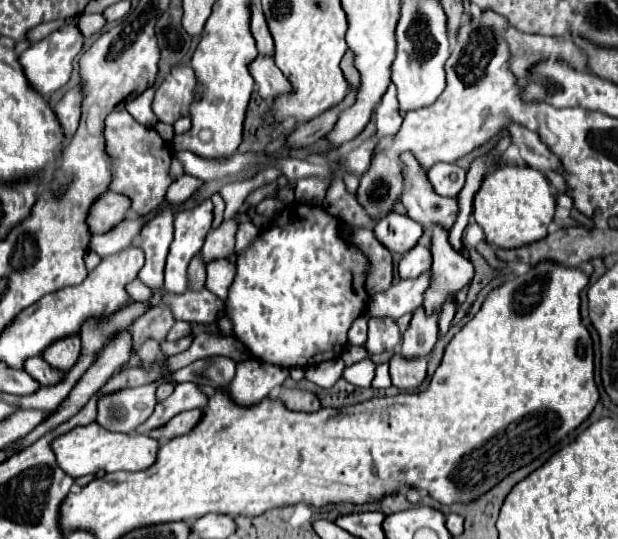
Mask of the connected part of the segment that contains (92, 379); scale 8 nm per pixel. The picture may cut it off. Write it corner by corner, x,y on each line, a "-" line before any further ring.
121,331
115,339
111,339
107,345
105,345
105,349
97,355
97,361
89,367
89,371
81,377
81,381
73,387
73,391
69,393
69,397
59,405
59,409
49,417
49,419
45,419
39,427
35,427
27,437
23,437
21,441
23,441
23,447
29,447
31,443
35,443
41,435
45,435
47,431
51,431
53,427
57,427
59,423
63,423
63,421
67,421
69,417
73,417
101,387
103,387
103,383
107,383
107,379
111,379
125,363
127,363
127,359
129,359
129,355
131,355
131,335
127,335
127,331

